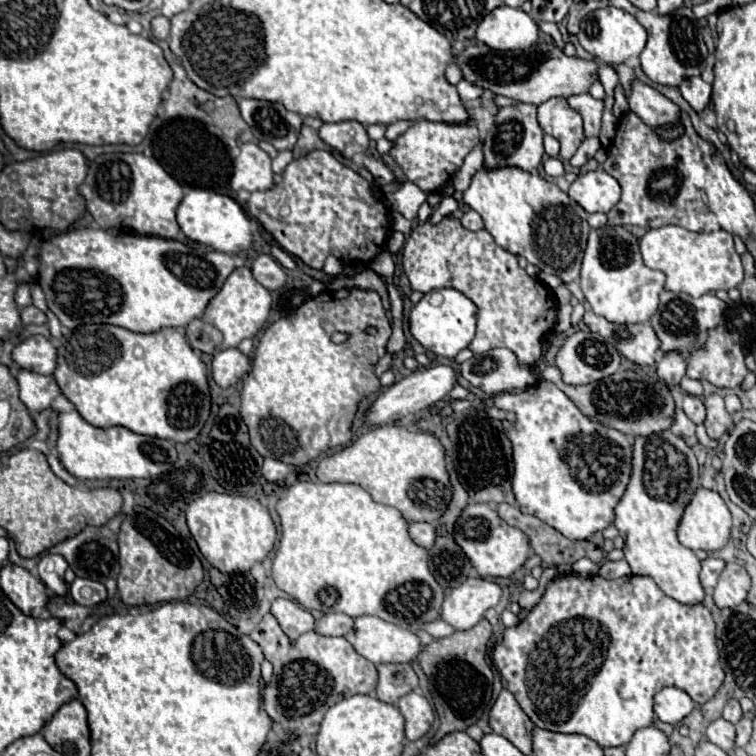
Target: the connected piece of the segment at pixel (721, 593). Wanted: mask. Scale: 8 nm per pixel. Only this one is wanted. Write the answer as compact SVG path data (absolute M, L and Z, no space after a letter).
M729 562L725 570L719 574L719 582L715 586L713 600L719 608L727 608L727 606L733 608L745 600L749 586L751 586L751 578L747 570L739 564Z

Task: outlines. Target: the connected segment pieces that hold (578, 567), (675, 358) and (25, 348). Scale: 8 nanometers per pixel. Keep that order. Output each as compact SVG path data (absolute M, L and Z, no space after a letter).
M581 558L581 560L577 560L575 564L573 564L573 572L577 574L577 576L585 576L585 578L589 578L589 576L593 576L595 572L597 572L597 564L595 562L591 562L589 558Z
M677 352L663 354L657 362L657 376L661 380L665 380L667 386L677 386L681 382L681 378L685 376L685 370L687 370L687 362Z
M29 336L13 348L13 360L31 372L53 374L57 366L55 346L45 336Z

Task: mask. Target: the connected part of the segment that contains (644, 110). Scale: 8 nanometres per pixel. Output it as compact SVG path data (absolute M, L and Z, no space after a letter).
M639 80L631 82L631 94L627 96L627 102L629 110L635 112L651 128L679 122L679 106Z

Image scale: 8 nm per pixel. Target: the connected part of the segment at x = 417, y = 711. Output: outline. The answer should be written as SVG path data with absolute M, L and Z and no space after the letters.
M409 692L397 702L399 712L405 718L405 736L409 740L419 740L433 724L433 708L427 698L419 692Z

